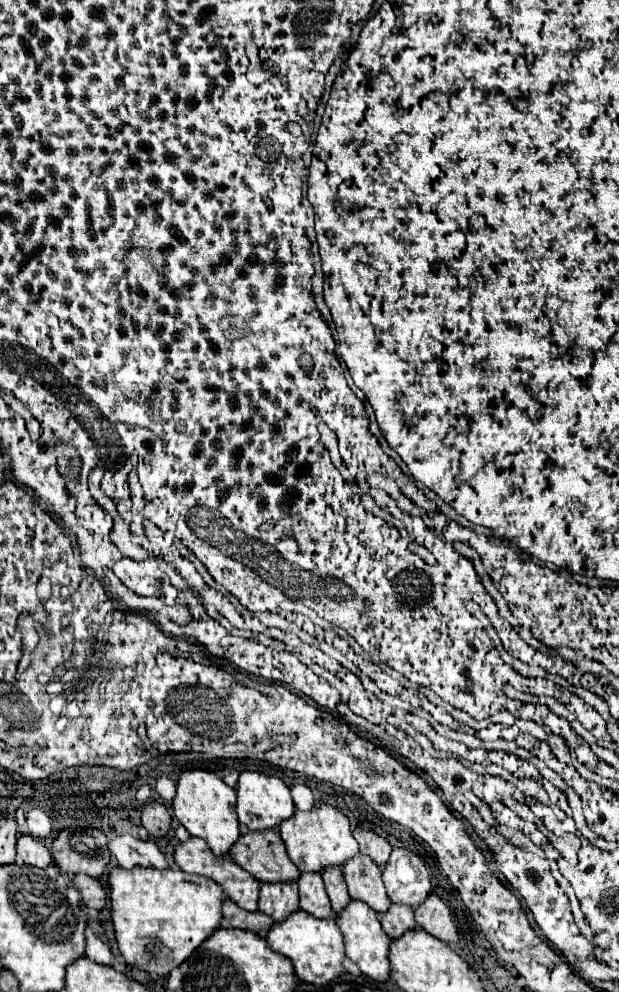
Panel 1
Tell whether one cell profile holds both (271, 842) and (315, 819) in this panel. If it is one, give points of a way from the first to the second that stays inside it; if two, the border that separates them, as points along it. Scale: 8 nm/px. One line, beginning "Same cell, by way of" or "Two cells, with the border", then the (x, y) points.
Two cells, with the border (277, 830), (285, 844), (289, 859), (293, 861), (296, 868), (299, 868), (299, 871), (302, 873)

